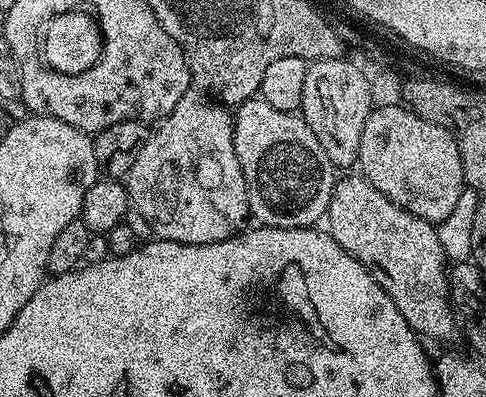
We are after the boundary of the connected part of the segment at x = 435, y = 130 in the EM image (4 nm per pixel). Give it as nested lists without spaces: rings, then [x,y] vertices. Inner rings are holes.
[[[378,105],[371,110],[368,121],[364,121],[364,133],[360,137],[357,166],[360,168],[362,178],[368,180],[376,189],[380,189],[384,197],[388,197],[408,213],[437,225],[444,217],[448,217],[448,213],[455,207],[456,200],[464,189],[462,162],[457,141],[449,130],[422,120],[406,105],[399,106],[381,107]]]

